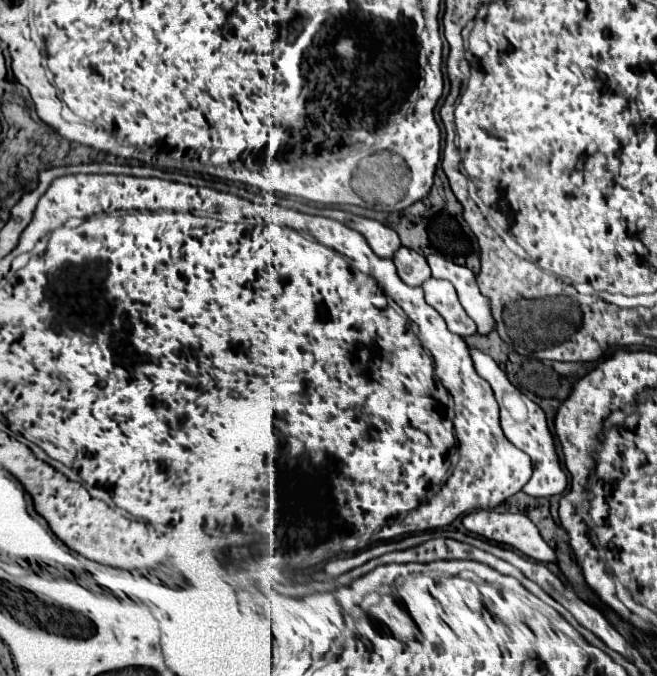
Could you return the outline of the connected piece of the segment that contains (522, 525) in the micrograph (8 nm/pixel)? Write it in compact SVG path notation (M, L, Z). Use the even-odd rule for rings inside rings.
M473 511L463 517L467 531L477 533L493 543L505 543L519 549L523 555L535 561L555 561L553 549L543 541L537 527L525 515L495 513L495 511Z

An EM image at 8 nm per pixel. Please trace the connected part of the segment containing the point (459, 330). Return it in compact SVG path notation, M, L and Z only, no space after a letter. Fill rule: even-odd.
M429 279L421 285L421 289L425 291L425 301L437 309L437 313L441 313L441 317L445 319L447 327L459 335L459 337L469 337L477 331L475 321L465 313L465 309L459 303L459 297L455 293L455 289L451 287L449 281L443 279Z

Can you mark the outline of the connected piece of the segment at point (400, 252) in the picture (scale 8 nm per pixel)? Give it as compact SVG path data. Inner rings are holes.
M399 247L391 261L395 263L395 269L397 269L397 275L401 277L401 281L411 287L419 287L425 279L431 277L431 269L429 269L425 257L413 249Z

